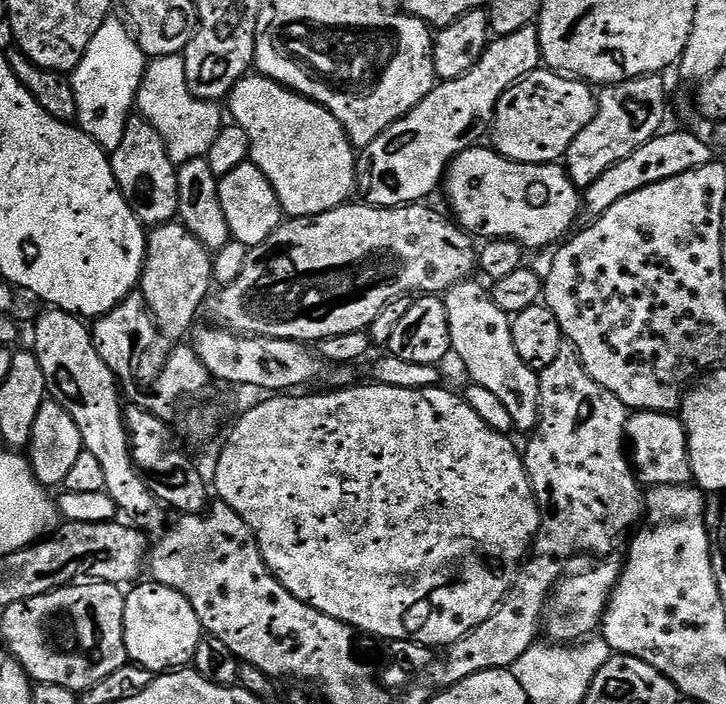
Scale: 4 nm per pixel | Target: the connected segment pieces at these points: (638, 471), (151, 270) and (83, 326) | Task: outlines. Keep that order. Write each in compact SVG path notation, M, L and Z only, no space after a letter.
M633 411L624 428L626 455L637 481L648 488L688 486L693 483L692 467L688 465L688 435L679 415L670 412Z
M179 222L155 225L147 237L148 253L144 259L138 291L146 298L159 335L163 339L165 336L168 340L176 340L172 342L180 342L197 323L196 315L202 312L213 291L213 253L208 252L200 239Z
M49 307L48 312L44 312L36 320L36 345L34 351L38 362L42 362L42 374L46 374L46 386L48 387L48 396L59 402L74 418L78 426L78 434L82 434L84 451L94 454L98 458L98 463L102 465L102 470L106 474L107 492L117 509L124 512L129 521L135 522L141 529L156 528L160 524L160 511L162 505L156 496L150 490L150 486L144 480L144 476L136 468L136 463L132 460L132 447L128 441L128 428L124 425L125 405L122 401L122 388L116 379L116 375L98 358L98 350L92 341L92 329L81 317L74 316L70 312L64 312L61 308Z

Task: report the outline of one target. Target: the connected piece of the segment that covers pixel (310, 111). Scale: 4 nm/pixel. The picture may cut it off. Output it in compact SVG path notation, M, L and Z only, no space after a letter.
M249 74L232 87L226 108L231 119L250 138L250 160L266 176L277 194L283 215L288 218L317 216L326 210L334 210L340 204L349 203L356 186L357 149L348 141L346 130L321 104L307 100L299 92L284 87L276 80L259 74Z

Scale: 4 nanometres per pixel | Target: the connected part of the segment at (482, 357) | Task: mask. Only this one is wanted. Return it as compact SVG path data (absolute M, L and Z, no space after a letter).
M469 278L463 284L456 284L442 296L450 322L452 352L464 363L467 379L478 386L486 386L486 390L493 392L502 406L506 406L513 429L517 433L531 433L540 420L540 377L537 369L522 362L518 350L514 350L509 313L498 310L489 289L474 281Z

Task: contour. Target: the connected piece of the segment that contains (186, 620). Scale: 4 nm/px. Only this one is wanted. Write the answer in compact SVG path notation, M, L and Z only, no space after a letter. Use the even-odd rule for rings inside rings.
M140 582L124 598L124 641L128 659L153 674L191 665L196 658L202 629L194 606L178 590L155 582ZM137 587L137 588L136 588ZM136 588L136 589L135 589Z

